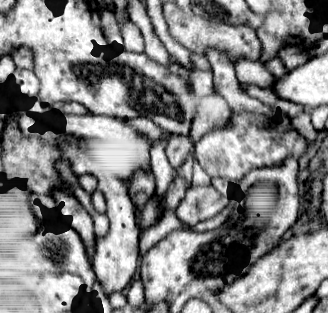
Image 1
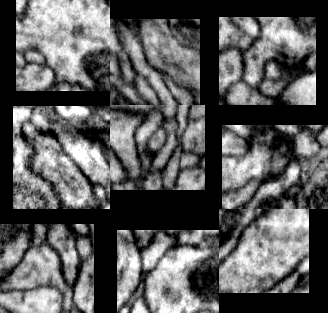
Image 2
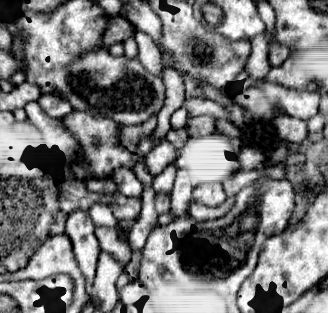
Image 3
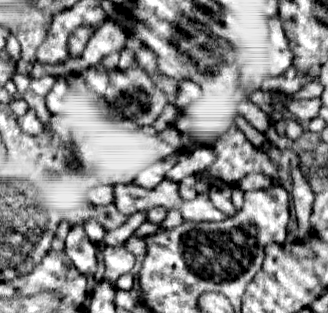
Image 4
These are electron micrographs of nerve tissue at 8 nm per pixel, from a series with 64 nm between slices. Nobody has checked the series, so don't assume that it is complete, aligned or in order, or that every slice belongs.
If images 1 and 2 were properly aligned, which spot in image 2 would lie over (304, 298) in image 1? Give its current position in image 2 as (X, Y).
(282, 273)

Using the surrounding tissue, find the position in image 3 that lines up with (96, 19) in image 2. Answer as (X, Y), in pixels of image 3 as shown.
(79, 35)

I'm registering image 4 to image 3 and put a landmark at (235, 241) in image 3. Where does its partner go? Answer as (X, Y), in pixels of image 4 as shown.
(239, 243)

